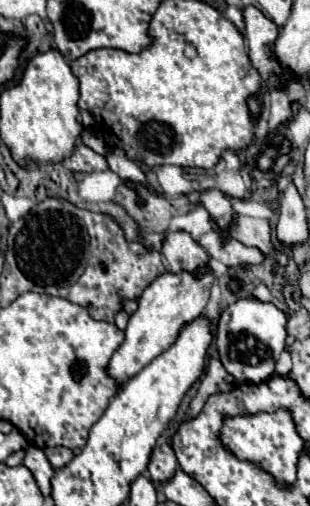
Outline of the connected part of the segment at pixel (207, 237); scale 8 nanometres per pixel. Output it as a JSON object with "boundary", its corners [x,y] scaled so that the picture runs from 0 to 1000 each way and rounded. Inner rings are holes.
{"boundary":[[[665,458],[645,466],[639,474],[684,510],[716,514],[729,526],[768,526],[768,522],[852,522],[858,502],[839,490],[800,490],[768,474],[735,470],[735,478],[723,482],[710,474],[710,462],[697,458]]]}

